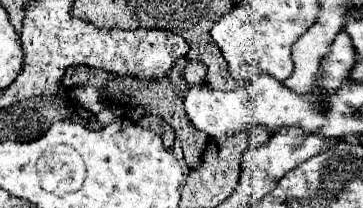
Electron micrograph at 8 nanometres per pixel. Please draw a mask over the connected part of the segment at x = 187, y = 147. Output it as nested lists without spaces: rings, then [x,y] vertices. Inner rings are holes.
[[[182,57],[175,61],[170,70],[170,74],[162,76],[162,84],[152,84],[147,82],[149,80],[132,77],[132,76],[118,76],[118,74],[110,74],[106,70],[98,70],[98,68],[88,68],[88,66],[70,66],[66,76],[64,76],[64,86],[66,88],[76,88],[76,86],[94,86],[100,90],[100,94],[106,98],[106,102],[120,102],[120,106],[130,112],[136,106],[144,106],[148,110],[148,114],[156,114],[160,118],[164,118],[176,138],[182,142],[182,152],[184,152],[184,160],[188,162],[188,168],[196,168],[200,164],[200,156],[208,144],[208,136],[200,130],[194,128],[194,124],[188,120],[186,110],[184,110],[184,96],[190,88],[190,84],[184,78],[184,66],[186,66],[186,58]]]

